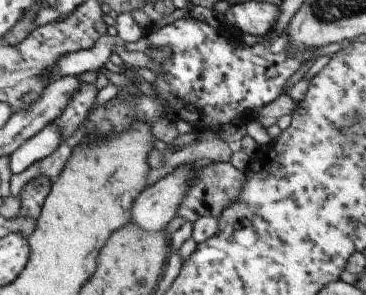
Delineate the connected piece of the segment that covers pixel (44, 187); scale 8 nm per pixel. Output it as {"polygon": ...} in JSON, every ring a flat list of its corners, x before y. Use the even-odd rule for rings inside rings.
{"polygon":[[39,175,30,179,20,189,19,201,20,208,17,217,25,217,29,221,36,221,39,217,41,205,45,201,45,197,50,190,51,179,43,175]]}

